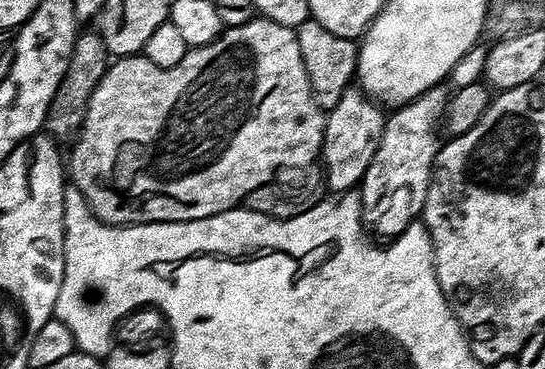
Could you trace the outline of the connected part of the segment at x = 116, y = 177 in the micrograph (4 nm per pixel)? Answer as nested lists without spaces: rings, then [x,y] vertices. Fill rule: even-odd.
[[[256,18],[236,28],[224,27],[219,37],[200,48],[191,48],[172,68],[153,66],[149,58],[141,54],[121,56],[107,65],[107,73],[97,82],[93,98],[85,110],[85,122],[78,136],[70,145],[69,180],[85,198],[93,215],[104,224],[156,224],[157,222],[181,222],[182,220],[211,220],[230,208],[238,208],[257,186],[276,179],[282,168],[307,168],[320,159],[323,151],[323,131],[327,125],[324,109],[317,106],[313,90],[309,86],[309,74],[305,74],[305,62],[301,62],[301,46],[295,37],[296,29],[286,28],[272,20]]]

